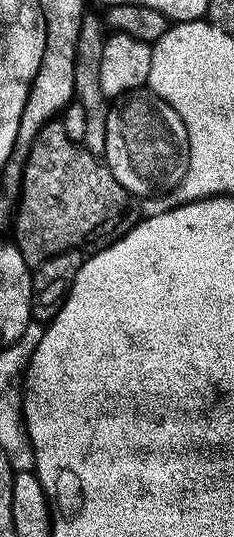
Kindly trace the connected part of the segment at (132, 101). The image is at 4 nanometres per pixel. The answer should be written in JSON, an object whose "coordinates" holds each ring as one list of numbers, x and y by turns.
{"coordinates":[[133,93,110,110,107,121,107,149,103,159,111,169,115,181,119,181,119,185,123,185,123,189,127,189,130,196,149,195,153,187,177,189,182,186,185,174,189,172,189,134,179,113,175,113,171,105,167,105,152,93]]}

